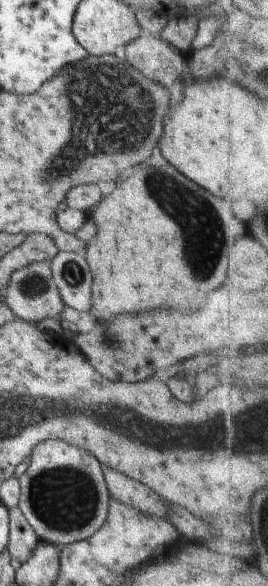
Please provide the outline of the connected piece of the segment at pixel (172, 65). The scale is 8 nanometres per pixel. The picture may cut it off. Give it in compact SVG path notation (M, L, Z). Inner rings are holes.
M148 32L139 35L136 40L125 46L126 62L140 70L146 78L172 84L178 76L186 72L183 53L174 50L172 46L162 42L160 38L152 38Z

